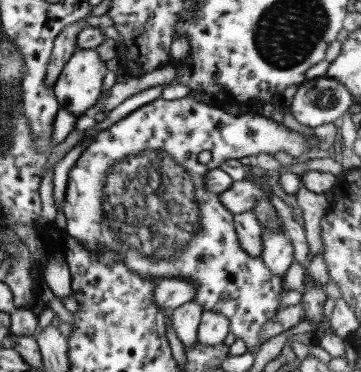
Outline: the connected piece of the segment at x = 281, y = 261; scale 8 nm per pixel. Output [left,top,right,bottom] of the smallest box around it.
[261,229,293,276]

